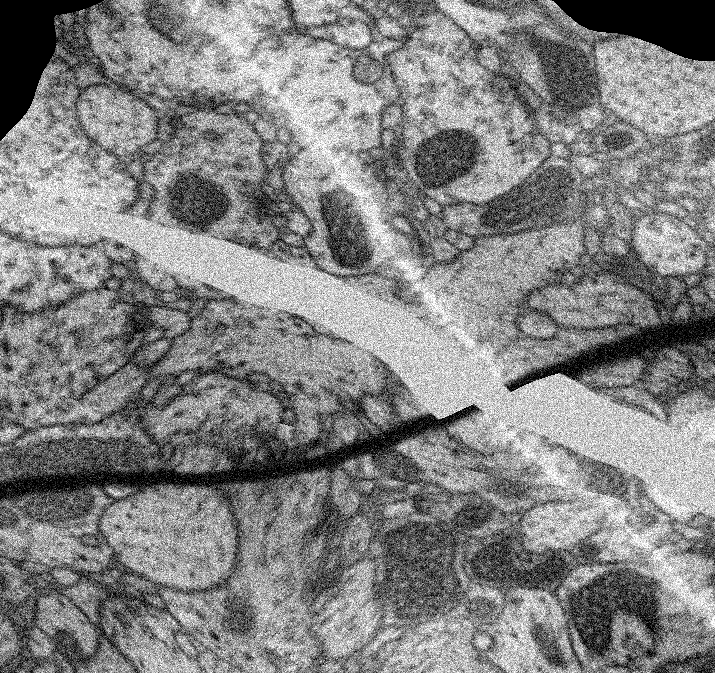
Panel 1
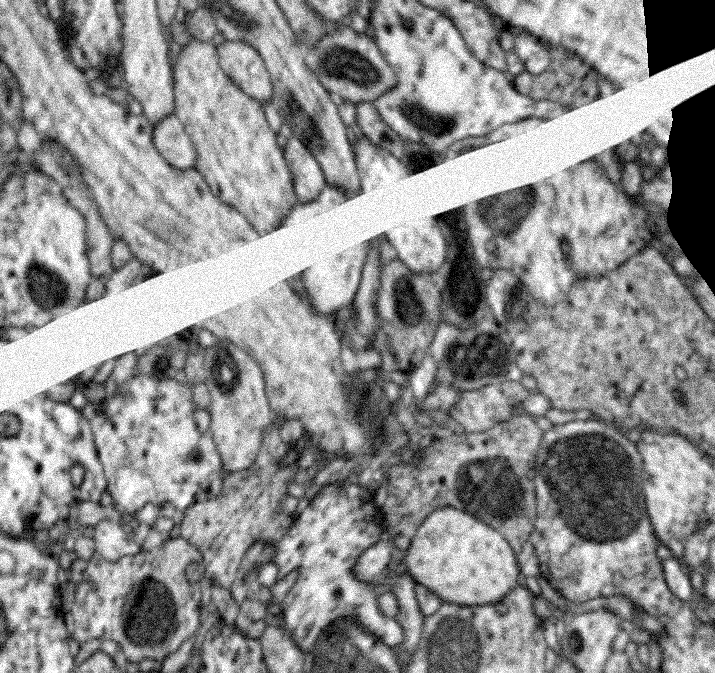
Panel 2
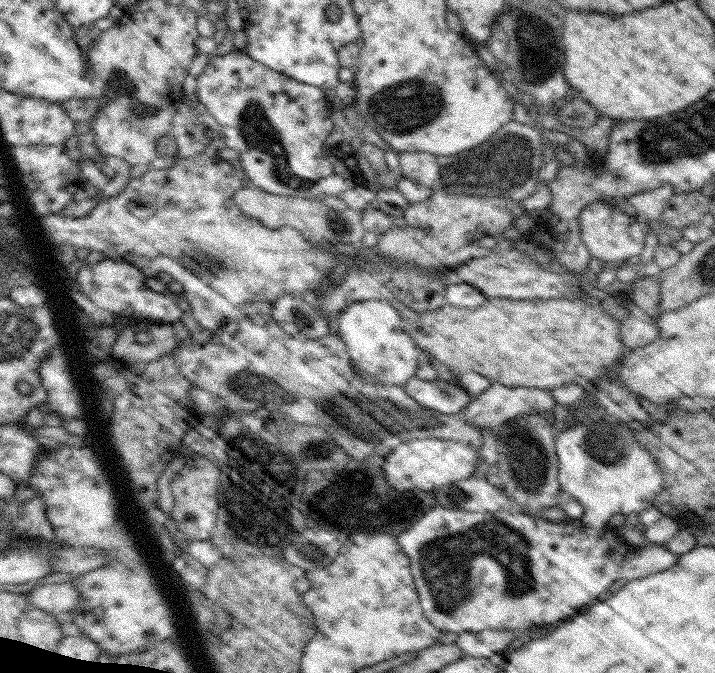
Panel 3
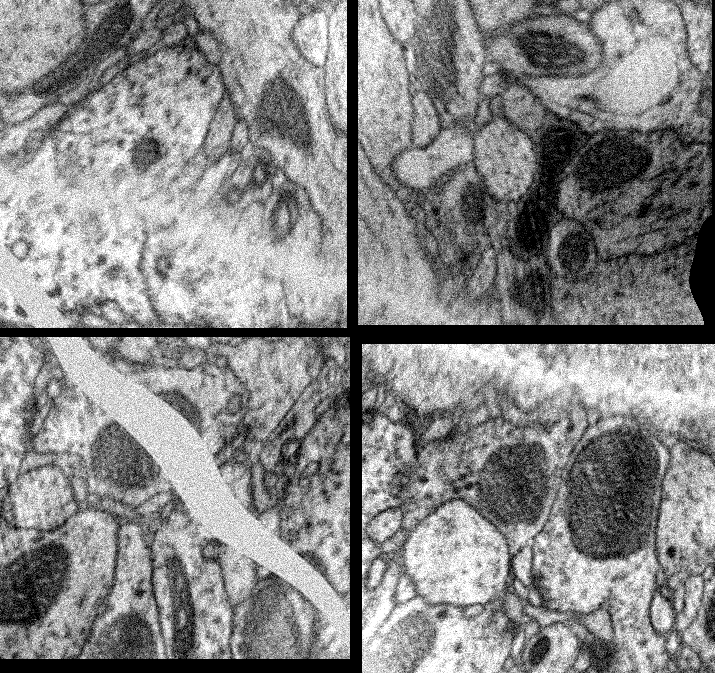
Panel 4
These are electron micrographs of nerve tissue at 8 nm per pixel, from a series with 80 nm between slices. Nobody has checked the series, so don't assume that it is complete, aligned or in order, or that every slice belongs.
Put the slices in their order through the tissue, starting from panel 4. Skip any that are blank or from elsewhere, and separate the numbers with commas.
4, 2, 1, 3

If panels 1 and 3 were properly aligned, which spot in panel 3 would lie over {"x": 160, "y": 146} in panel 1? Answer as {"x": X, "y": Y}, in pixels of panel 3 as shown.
{"x": 105, "y": 25}

